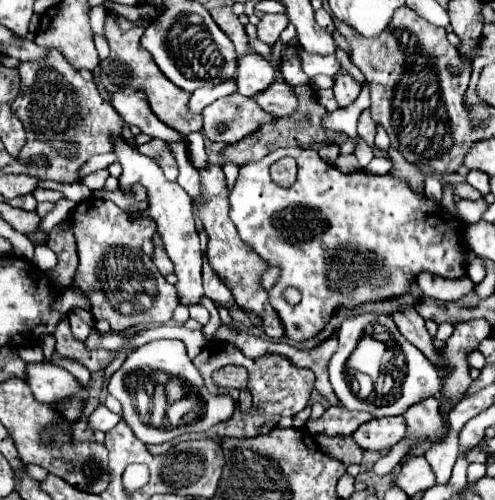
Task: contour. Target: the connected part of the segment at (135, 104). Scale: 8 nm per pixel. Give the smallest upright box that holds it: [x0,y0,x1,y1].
[109,89,183,141]

